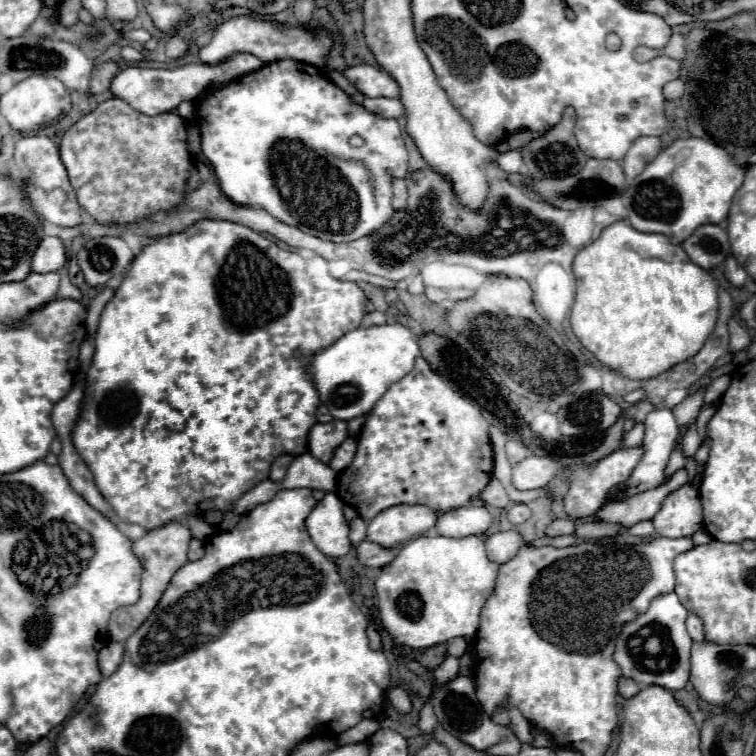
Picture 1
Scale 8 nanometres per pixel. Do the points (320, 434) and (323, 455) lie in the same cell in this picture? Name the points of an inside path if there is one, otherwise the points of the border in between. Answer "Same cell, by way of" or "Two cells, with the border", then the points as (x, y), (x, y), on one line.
Same cell, by way of (317, 445)

